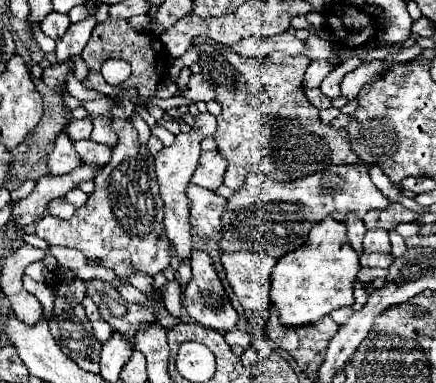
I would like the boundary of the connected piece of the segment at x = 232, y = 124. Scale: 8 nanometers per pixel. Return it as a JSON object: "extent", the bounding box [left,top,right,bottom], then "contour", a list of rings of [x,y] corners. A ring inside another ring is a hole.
{"extent":[199,46,357,190],"contour":[[[199,46],[201,58],[199,64],[203,66],[203,76],[211,86],[215,86],[215,100],[221,104],[221,114],[217,116],[217,132],[213,134],[217,142],[217,150],[227,158],[227,174],[225,186],[237,190],[247,180],[247,174],[267,174],[269,178],[279,180],[295,180],[315,170],[325,170],[327,166],[335,164],[357,164],[355,152],[347,138],[347,128],[333,128],[319,118],[319,108],[315,108],[309,98],[305,96],[303,88],[303,74],[309,66],[309,58],[305,56],[289,56],[283,52],[269,54],[265,58],[245,58],[235,52],[215,50],[213,46]]]}

